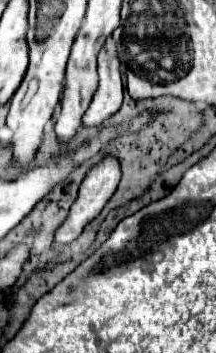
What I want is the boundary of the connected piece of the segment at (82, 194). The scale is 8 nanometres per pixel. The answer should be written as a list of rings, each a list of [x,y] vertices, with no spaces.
[[[104,155],[84,177],[84,181],[80,183],[80,189],[78,189],[78,197],[76,201],[72,203],[70,207],[70,213],[68,217],[60,223],[60,227],[56,229],[54,233],[54,245],[58,247],[64,247],[68,243],[72,243],[74,239],[78,239],[78,235],[84,231],[84,227],[96,219],[102,211],[102,207],[106,205],[106,201],[114,195],[118,183],[120,183],[120,177],[122,177],[122,169],[120,169],[120,161],[114,157],[114,155]]]

